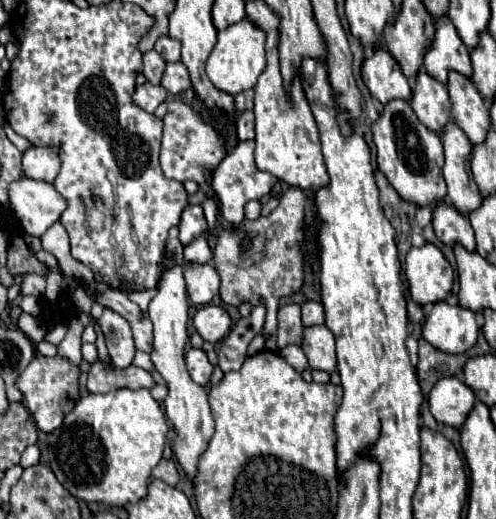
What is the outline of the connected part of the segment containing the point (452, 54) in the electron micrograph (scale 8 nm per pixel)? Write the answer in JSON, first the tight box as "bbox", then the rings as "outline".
{"bbox":[425,17,473,83],"outline":[[[449,17],[435,19],[435,41],[433,49],[425,55],[425,71],[439,83],[447,83],[449,71],[457,71],[471,79],[473,67],[469,49],[461,43]]]}

